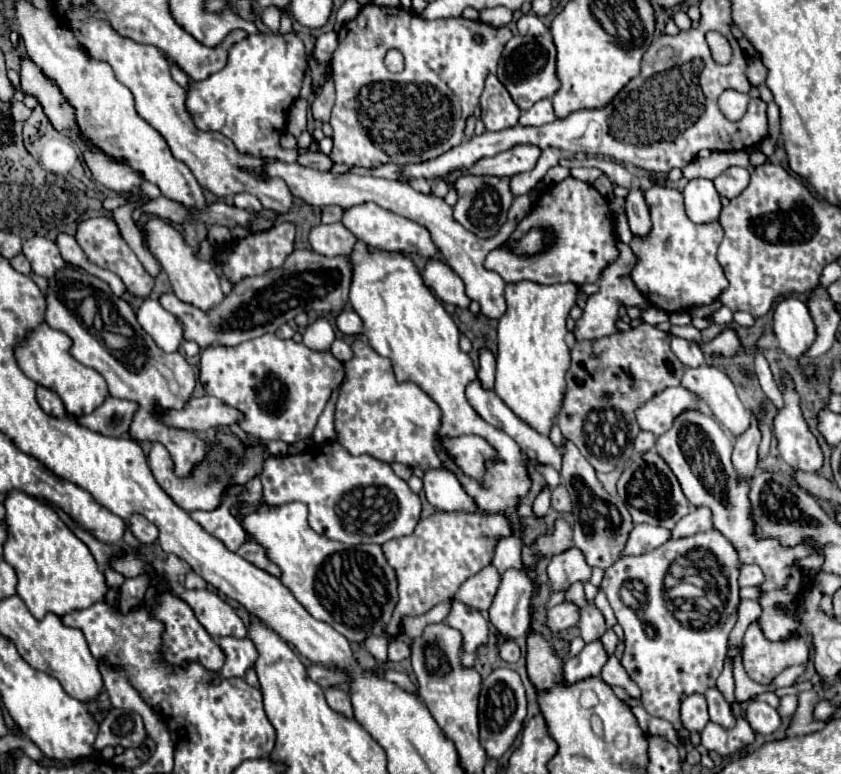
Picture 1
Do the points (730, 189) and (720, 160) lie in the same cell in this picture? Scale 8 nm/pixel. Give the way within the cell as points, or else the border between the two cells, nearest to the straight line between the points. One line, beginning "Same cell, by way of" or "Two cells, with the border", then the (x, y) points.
Two cells, with the border (713, 180), (719, 177), (719, 175), (722, 175), (727, 169), (729, 169), (729, 167), (739, 166), (750, 168)

